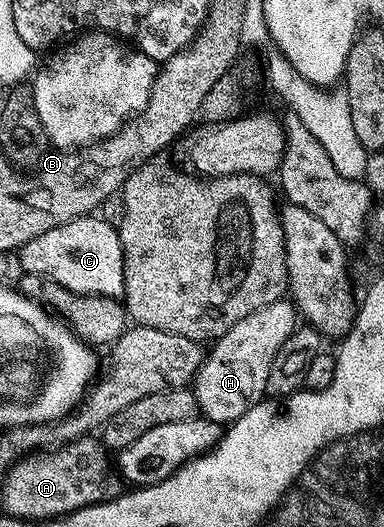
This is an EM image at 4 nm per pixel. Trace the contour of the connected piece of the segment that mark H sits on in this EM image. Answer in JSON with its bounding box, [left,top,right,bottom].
[191,298,299,426]

